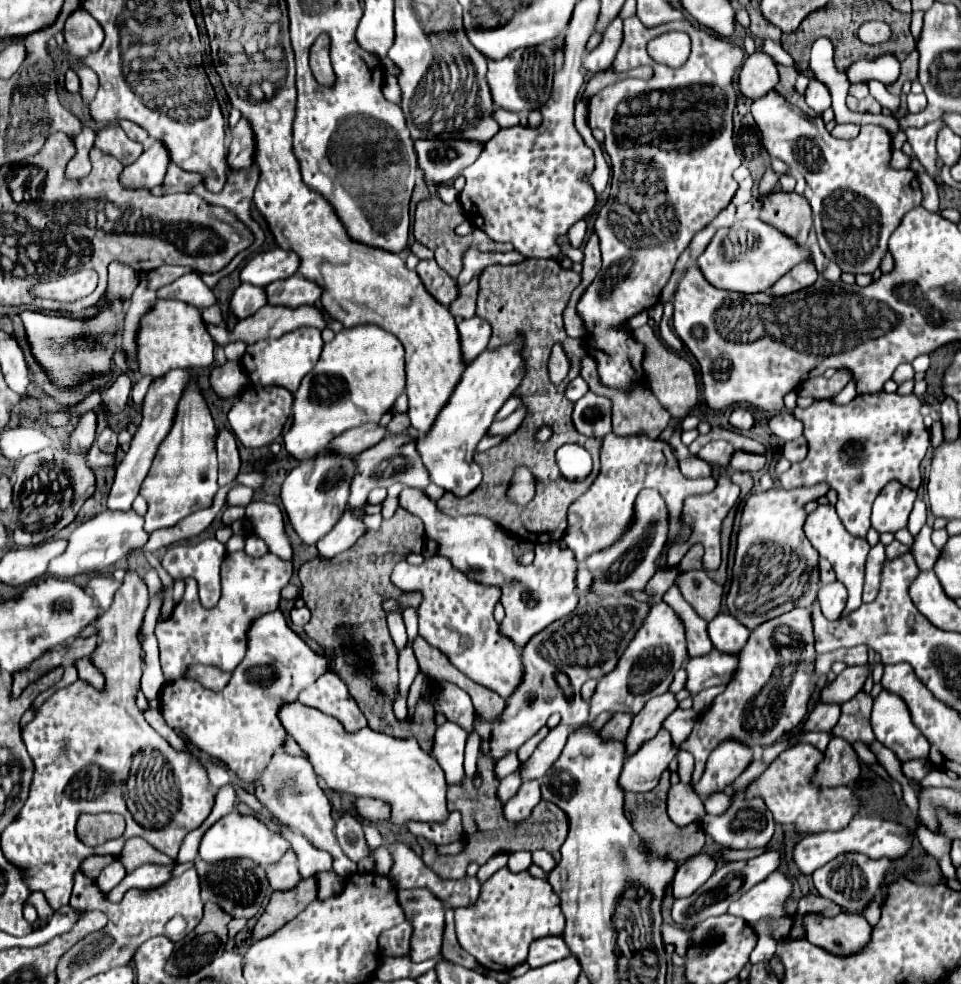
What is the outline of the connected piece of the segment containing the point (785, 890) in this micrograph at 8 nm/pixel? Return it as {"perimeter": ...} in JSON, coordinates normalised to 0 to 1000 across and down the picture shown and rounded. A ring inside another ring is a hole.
{"perimeter":[[[805,885],[801,891],[797,891],[793,897],[785,899],[776,910],[772,910],[768,916],[764,916],[758,924],[760,930],[768,930],[772,934],[776,934],[780,938],[780,942],[785,942],[785,946],[789,948],[791,952],[791,960],[789,960],[789,966],[785,966],[780,971],[780,979],[791,979],[791,977],[801,977],[807,968],[807,962],[810,958],[814,958],[824,940],[826,940],[826,932],[824,928],[820,926],[820,916],[824,914],[826,910],[826,897],[824,893],[820,893],[816,887],[812,885]]]}

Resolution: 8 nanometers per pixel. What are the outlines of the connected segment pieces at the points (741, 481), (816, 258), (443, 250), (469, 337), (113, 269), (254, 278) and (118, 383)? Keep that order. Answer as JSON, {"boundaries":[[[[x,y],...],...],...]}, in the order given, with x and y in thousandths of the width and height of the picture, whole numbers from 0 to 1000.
{"boundaries":[[[[764,481],[764,483],[762,483],[762,487],[764,487],[764,491],[768,491],[768,493],[770,493],[772,503],[778,503],[778,501],[783,499],[785,489],[783,489],[780,481]]],[[[851,247],[845,248],[842,253],[845,257],[844,260],[848,268],[848,271],[850,273],[850,276],[852,277],[852,279],[854,279],[857,273],[858,267],[861,266],[860,261],[855,257]]],[[[450,200],[450,202],[441,202],[435,206],[433,210],[433,223],[431,223],[431,241],[433,245],[441,247],[445,253],[452,255],[454,259],[454,267],[466,275],[468,279],[477,279],[479,273],[481,273],[481,259],[485,257],[487,251],[497,251],[499,255],[533,255],[531,247],[516,247],[512,245],[504,235],[491,235],[489,239],[485,241],[477,241],[472,237],[472,233],[483,225],[483,214],[481,214],[481,208],[475,204],[470,208],[464,208],[462,204],[458,204],[458,200]]],[[[491,322],[491,324],[479,326],[477,336],[481,342],[481,359],[483,359],[485,369],[493,367],[508,353],[508,347],[512,340],[510,328],[502,322]]],[[[117,265],[114,271],[114,284],[112,284],[112,296],[106,304],[106,308],[110,306],[131,306],[137,302],[137,296],[142,294],[144,290],[144,277],[131,269],[131,267],[123,267],[123,265]]],[[[287,251],[260,263],[258,269],[252,273],[250,284],[252,288],[264,288],[277,292],[283,286],[304,282],[310,275],[310,271],[312,271],[312,261],[306,255]]],[[[127,379],[127,383],[123,383],[114,395],[104,399],[106,408],[112,412],[110,420],[125,420],[131,416],[135,395],[137,395],[137,387],[135,387],[135,383],[129,383],[129,381],[131,379]]]]}

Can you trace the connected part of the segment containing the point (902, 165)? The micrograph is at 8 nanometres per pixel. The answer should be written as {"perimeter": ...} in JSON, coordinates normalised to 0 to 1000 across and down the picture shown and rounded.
{"perimeter":[[[930,151],[930,155],[928,155],[928,170],[930,172],[945,172],[947,170],[947,164],[949,164],[949,160],[947,158],[943,158],[943,155],[939,155],[937,151]]]}

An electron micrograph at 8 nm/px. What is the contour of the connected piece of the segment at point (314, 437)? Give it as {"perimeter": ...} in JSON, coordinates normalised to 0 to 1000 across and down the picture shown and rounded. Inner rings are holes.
{"perimeter":[[[373,330],[366,334],[356,334],[343,349],[337,351],[333,367],[314,385],[310,397],[306,399],[306,426],[302,438],[296,442],[298,458],[310,466],[318,468],[327,458],[337,456],[350,442],[375,434],[379,430],[393,430],[402,418],[408,416],[414,401],[420,399],[420,353],[404,336],[391,330]]]}

